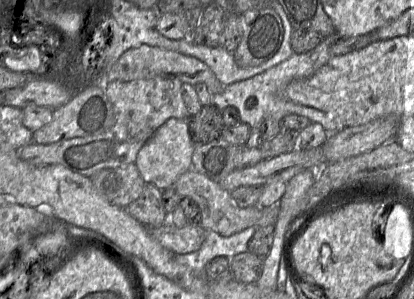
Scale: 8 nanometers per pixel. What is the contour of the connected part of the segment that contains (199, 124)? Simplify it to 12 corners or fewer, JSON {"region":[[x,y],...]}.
{"region":[[203,106],[188,119],[195,143],[221,138],[221,110]]}

